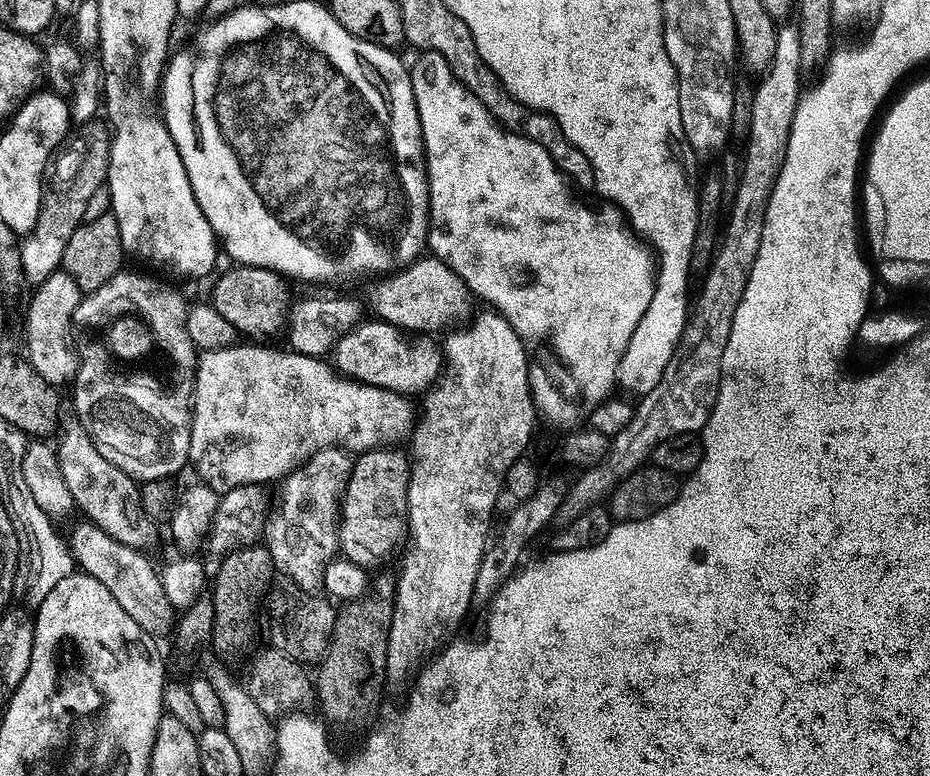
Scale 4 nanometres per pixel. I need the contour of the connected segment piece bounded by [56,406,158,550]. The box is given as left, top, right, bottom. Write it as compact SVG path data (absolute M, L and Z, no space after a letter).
M61 407L58 412L60 440L56 444L58 466L62 466L62 478L70 490L70 498L85 521L96 524L110 538L122 542L131 548L147 549L147 544L156 540L157 521L146 518L146 512L140 505L140 489L137 481L127 476L118 466L106 462L102 454L98 454L98 446L86 434L82 422L76 416L75 407Z

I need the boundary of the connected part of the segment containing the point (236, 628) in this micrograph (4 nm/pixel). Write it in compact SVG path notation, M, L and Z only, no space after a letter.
M263 543L247 544L238 550L228 552L219 561L220 569L216 572L216 581L211 581L210 593L214 602L216 617L211 647L232 652L235 648L244 648L252 640L252 591L256 584L268 580L274 575L270 550Z

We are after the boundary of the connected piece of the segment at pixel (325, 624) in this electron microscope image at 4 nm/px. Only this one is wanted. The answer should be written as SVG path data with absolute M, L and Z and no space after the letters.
M284 582L268 592L264 608L268 611L268 641L276 651L301 662L319 661L328 649L334 630L337 609L331 599L318 596L315 591Z

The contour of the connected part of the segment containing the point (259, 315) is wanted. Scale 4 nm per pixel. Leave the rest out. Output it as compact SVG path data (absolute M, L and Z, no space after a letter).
M249 264L232 266L216 280L212 288L210 303L214 310L226 318L239 332L254 336L272 336L285 323L290 307L290 299L284 293L284 283L277 273L269 268L255 268Z

